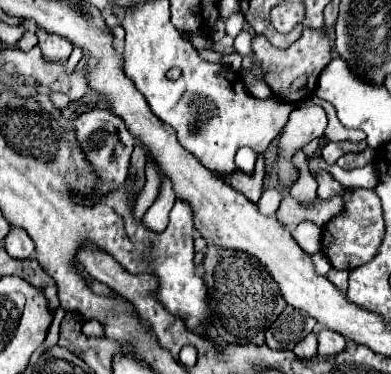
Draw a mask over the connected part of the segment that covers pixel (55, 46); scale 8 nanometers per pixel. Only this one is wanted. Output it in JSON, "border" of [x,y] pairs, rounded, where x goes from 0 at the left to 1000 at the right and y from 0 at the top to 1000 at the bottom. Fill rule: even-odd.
{"border":[[[95,78],[95,99],[100,99],[100,126],[105,126],[115,158],[125,158],[125,163],[176,158],[176,147],[187,136],[182,110],[166,110],[166,99],[115,88],[115,78]]]}

